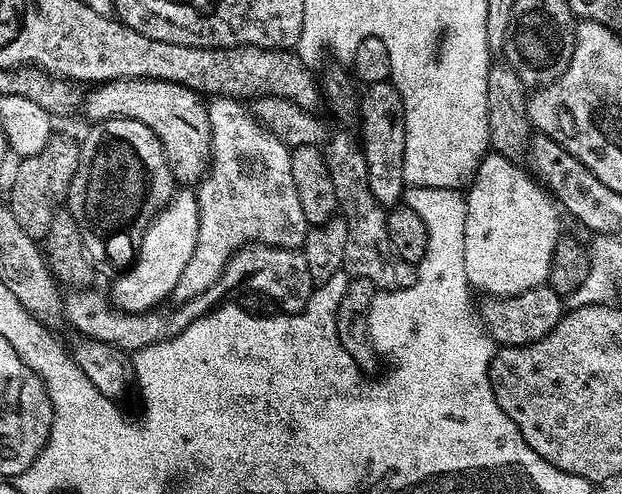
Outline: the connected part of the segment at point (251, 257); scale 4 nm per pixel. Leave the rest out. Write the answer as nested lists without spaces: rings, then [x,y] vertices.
[[[248,245],[236,251],[233,258],[227,262],[221,277],[217,277],[217,281],[213,281],[213,285],[209,285],[205,293],[197,293],[197,297],[176,306],[174,308],[176,311],[163,311],[164,309],[152,309],[142,313],[121,311],[104,292],[102,295],[101,292],[95,291],[96,289],[79,289],[66,296],[65,319],[68,324],[71,322],[80,331],[78,334],[84,339],[105,341],[109,345],[117,345],[125,352],[134,353],[154,343],[168,343],[193,321],[197,321],[202,315],[208,315],[210,311],[220,306],[230,291],[238,292],[244,285],[249,285],[252,291],[268,295],[288,315],[304,311],[317,286],[309,277],[309,265],[302,250]]]

